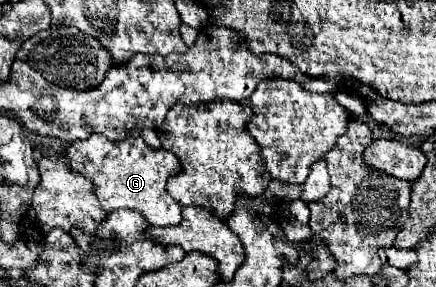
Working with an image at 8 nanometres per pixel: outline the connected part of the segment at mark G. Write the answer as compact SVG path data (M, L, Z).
M90 136L88 140L74 140L66 154L70 170L88 178L94 184L104 212L118 208L130 208L140 212L150 226L174 226L180 224L180 204L166 192L168 176L180 172L178 158L168 150L154 150L144 144L142 138L128 138L122 142L104 140L104 136Z

